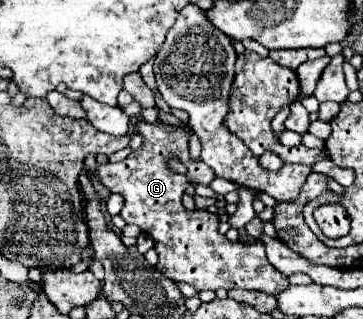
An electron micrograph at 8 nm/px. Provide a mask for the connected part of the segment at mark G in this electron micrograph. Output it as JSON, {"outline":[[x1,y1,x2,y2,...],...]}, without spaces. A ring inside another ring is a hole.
{"outline":[[139,122,137,132,143,136,143,146,131,152,123,162,99,164,97,176,111,190,125,198,121,216,125,222,137,224,155,242,159,254,157,270,173,280,191,284,195,290,259,290,265,294,277,294,289,288,287,276,269,264,265,248,261,242,245,246,241,242,231,242,219,234,219,215,203,210,187,210,181,204,181,196,187,188,187,180,193,184,209,184,215,178,214,172,204,162,193,162,187,150,187,132,163,122,147,124],[167,156,177,156,181,164,187,166,187,174,173,172,165,160],[199,242,217,242,219,246,199,246]]}

